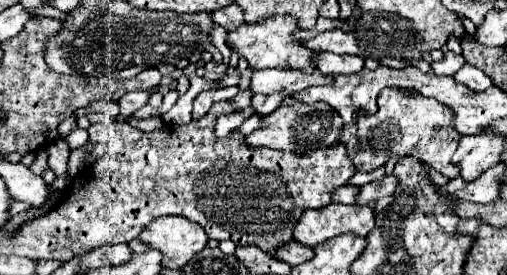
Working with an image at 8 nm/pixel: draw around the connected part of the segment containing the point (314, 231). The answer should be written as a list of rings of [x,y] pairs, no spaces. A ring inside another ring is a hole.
[[[332,202],[318,210],[306,210],[294,228],[294,240],[306,246],[322,244],[334,236],[352,232],[366,236],[374,228],[376,202],[370,204],[338,204]]]

